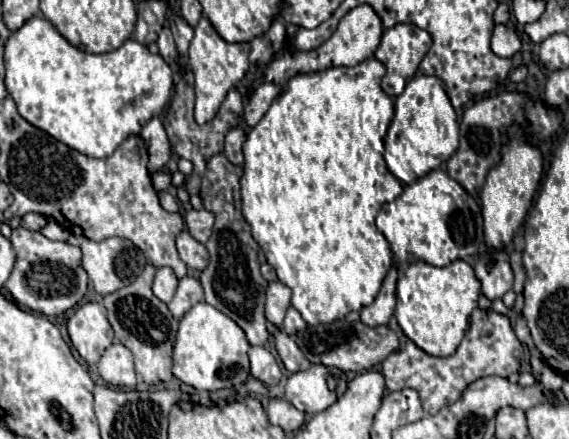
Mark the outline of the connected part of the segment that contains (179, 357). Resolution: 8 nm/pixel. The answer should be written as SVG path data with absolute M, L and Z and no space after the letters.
M207 302L195 304L179 322L175 352L173 352L173 376L195 390L233 390L249 378L249 342L245 332L223 312Z

